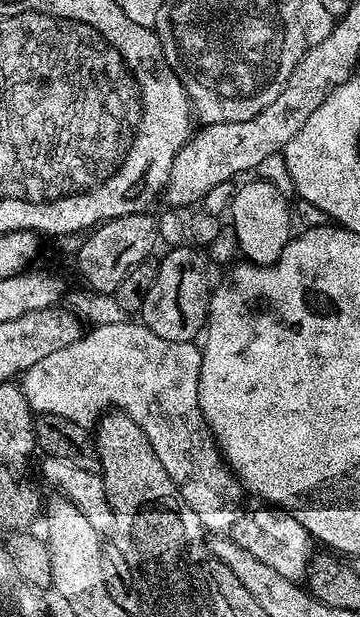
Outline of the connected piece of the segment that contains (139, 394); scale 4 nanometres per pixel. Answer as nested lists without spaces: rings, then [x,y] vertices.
[[[140,321],[99,324],[89,330],[86,330],[81,338],[75,340],[71,345],[67,345],[63,349],[51,353],[48,357],[43,357],[43,361],[39,361],[36,365],[31,365],[31,369],[27,369],[20,376],[19,386],[21,392],[27,397],[29,408],[31,408],[33,412],[43,415],[67,417],[84,428],[88,428],[106,409],[116,409],[129,415],[131,421],[135,421],[143,429],[143,433],[147,433],[147,441],[151,441],[155,453],[159,457],[159,461],[163,461],[163,469],[167,469],[171,481],[175,481],[175,485],[179,489],[181,503],[184,504],[188,510],[197,514],[202,528],[204,528],[208,534],[210,531],[210,536],[235,541],[235,545],[239,545],[239,549],[247,549],[247,553],[251,553],[251,557],[259,557],[259,561],[263,561],[263,565],[268,565],[269,568],[275,569],[275,573],[280,573],[285,579],[292,579],[294,581],[304,580],[309,571],[309,564],[315,556],[315,549],[313,549],[313,547],[315,548],[315,543],[310,536],[309,530],[306,529],[304,522],[302,522],[300,518],[289,519],[290,512],[288,510],[278,509],[272,505],[260,505],[261,507],[256,507],[253,503],[236,503],[235,500],[228,499],[228,497],[221,492],[221,467],[223,471],[223,463],[219,458],[219,452],[214,444],[213,437],[209,434],[209,426],[203,417],[201,406],[199,405],[199,369],[201,368],[200,346],[198,346],[196,342],[184,343],[183,341],[163,341],[163,337],[155,337],[155,333],[151,333],[151,329],[147,329],[144,323]]]

